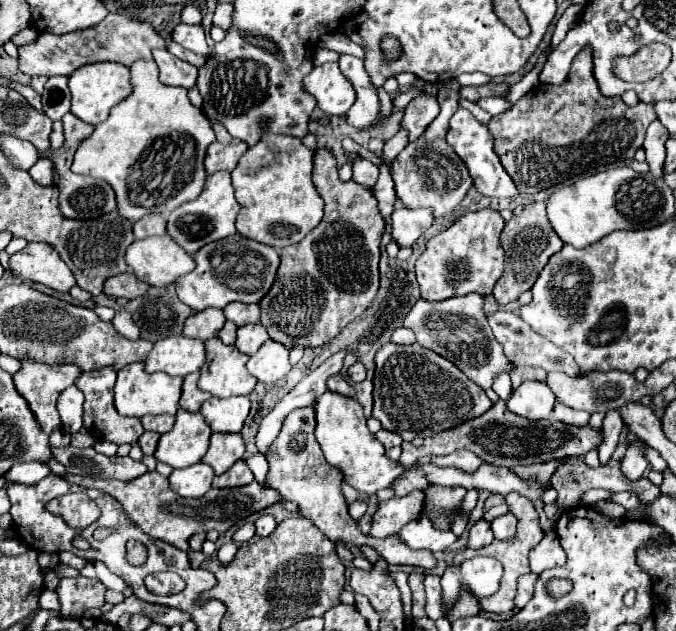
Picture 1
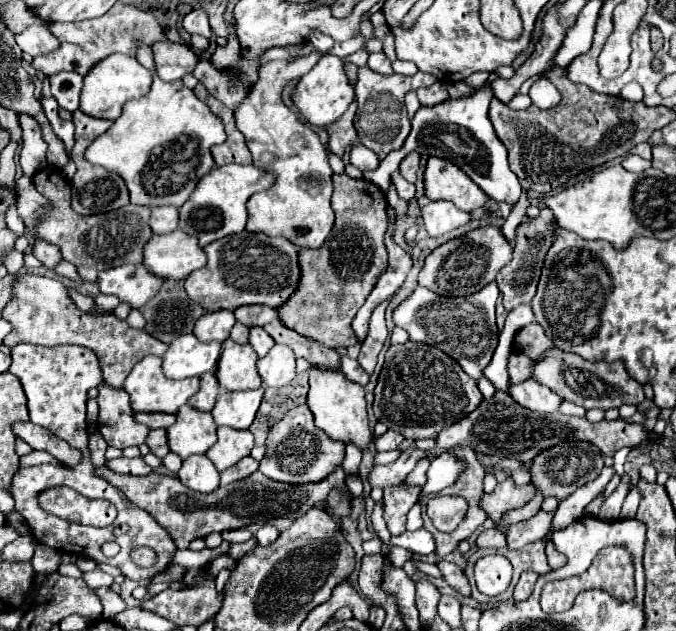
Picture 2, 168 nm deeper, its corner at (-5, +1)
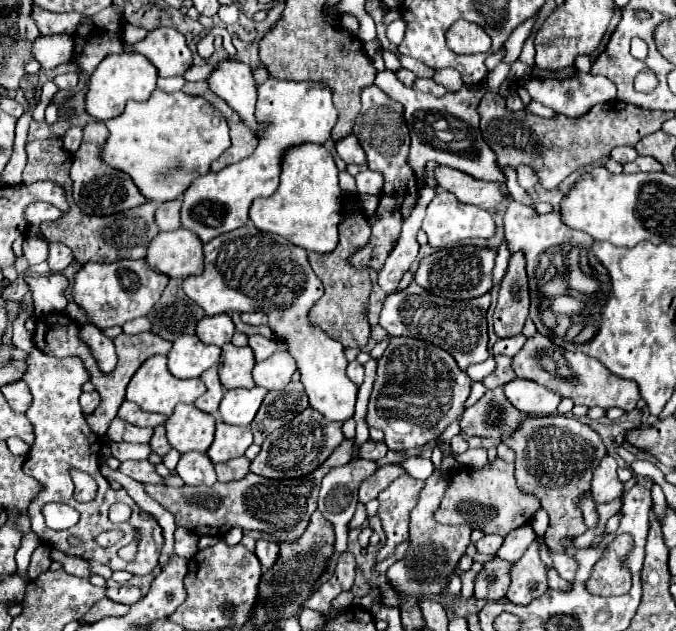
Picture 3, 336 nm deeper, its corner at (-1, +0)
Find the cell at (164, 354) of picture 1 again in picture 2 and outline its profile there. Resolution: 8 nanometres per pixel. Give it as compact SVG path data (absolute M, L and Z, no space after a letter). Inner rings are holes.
M183 334L169 344L163 356L163 372L167 378L191 378L215 370L221 342L203 344L193 334Z

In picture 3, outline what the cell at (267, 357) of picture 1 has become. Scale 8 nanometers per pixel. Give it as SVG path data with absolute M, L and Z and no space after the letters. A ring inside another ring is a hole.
M277 349L275 355L255 365L253 379L255 379L255 385L259 387L283 389L291 381L291 375L295 371L297 371L295 359L285 349Z

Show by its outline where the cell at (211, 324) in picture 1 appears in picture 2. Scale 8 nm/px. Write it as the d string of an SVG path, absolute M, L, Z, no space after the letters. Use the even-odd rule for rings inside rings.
M217 310L217 312L207 312L203 314L203 318L199 318L199 322L195 322L195 330L193 334L201 340L201 342L223 342L225 338L229 338L229 330L235 324L235 316L229 310Z

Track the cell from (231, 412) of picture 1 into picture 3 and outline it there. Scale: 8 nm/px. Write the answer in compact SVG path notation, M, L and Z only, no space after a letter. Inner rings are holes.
M253 387L253 389L229 389L223 395L219 417L231 425L249 425L263 403L267 389Z

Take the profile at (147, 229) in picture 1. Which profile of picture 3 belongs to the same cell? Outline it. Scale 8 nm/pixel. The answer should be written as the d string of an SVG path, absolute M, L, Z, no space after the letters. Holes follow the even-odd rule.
M173 199L171 203L161 203L155 221L161 231L175 231L181 227L181 203L183 199Z

